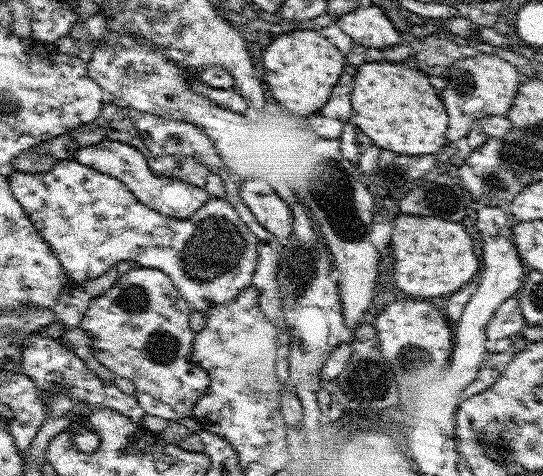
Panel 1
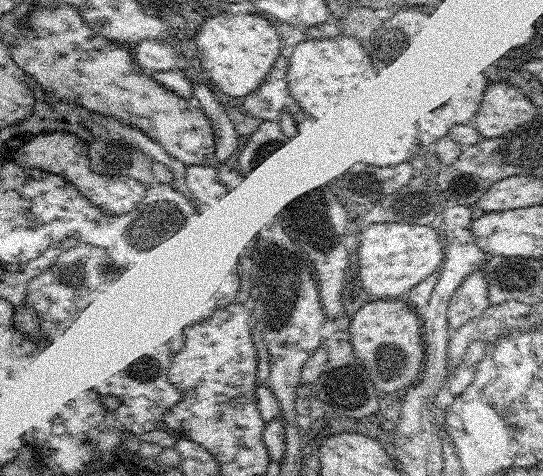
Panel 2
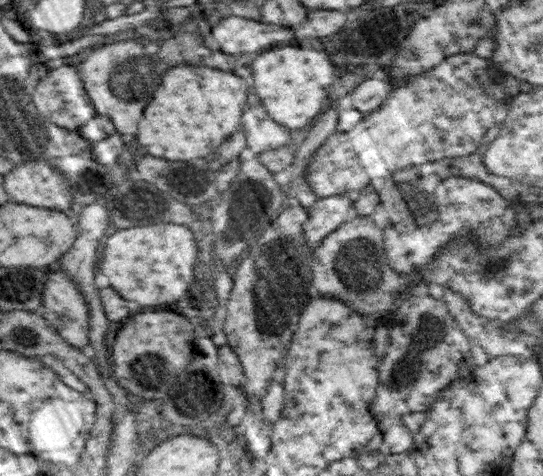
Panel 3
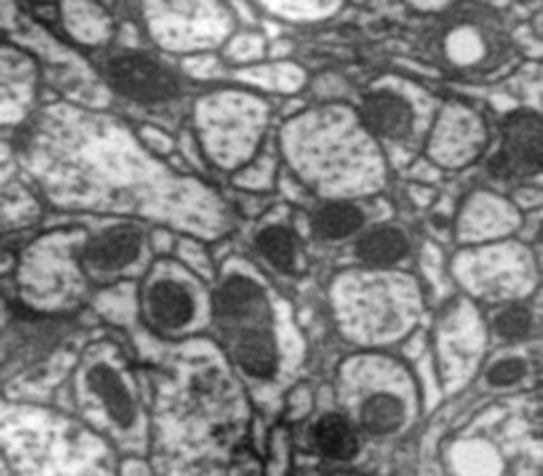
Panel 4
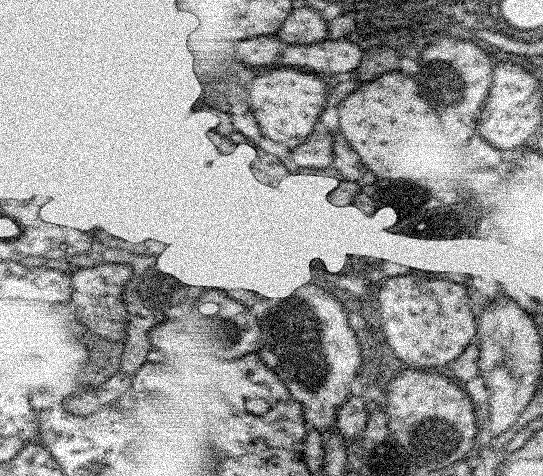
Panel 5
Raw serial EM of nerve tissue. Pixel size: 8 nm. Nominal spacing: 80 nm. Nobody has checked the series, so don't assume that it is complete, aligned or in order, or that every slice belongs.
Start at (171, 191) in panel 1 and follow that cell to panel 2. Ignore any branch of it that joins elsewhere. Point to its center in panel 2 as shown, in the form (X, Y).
(63, 154)

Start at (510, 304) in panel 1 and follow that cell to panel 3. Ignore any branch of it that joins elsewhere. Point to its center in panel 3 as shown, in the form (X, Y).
(66, 312)

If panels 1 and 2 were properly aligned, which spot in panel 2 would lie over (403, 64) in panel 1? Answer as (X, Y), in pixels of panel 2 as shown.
(339, 42)

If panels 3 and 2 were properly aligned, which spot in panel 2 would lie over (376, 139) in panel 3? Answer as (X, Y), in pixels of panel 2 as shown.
(150, 98)

